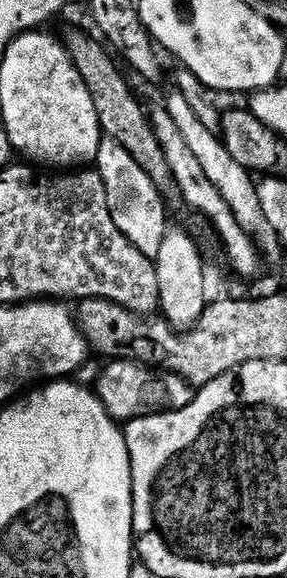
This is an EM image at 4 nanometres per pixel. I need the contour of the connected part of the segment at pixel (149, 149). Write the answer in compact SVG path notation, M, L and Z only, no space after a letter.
M73 28L63 36L63 43L65 51L79 70L79 78L83 78L83 86L87 86L87 94L91 94L91 102L95 106L95 114L102 133L115 138L119 146L124 146L127 154L131 154L131 158L139 162L139 167L145 171L147 178L155 182L157 191L162 197L169 198L169 195L173 196L175 192L171 170L168 169L163 146L155 134L146 109L144 107L141 109L140 104L133 97L124 76L117 69L116 62L109 57L110 49L96 35L93 36Z

